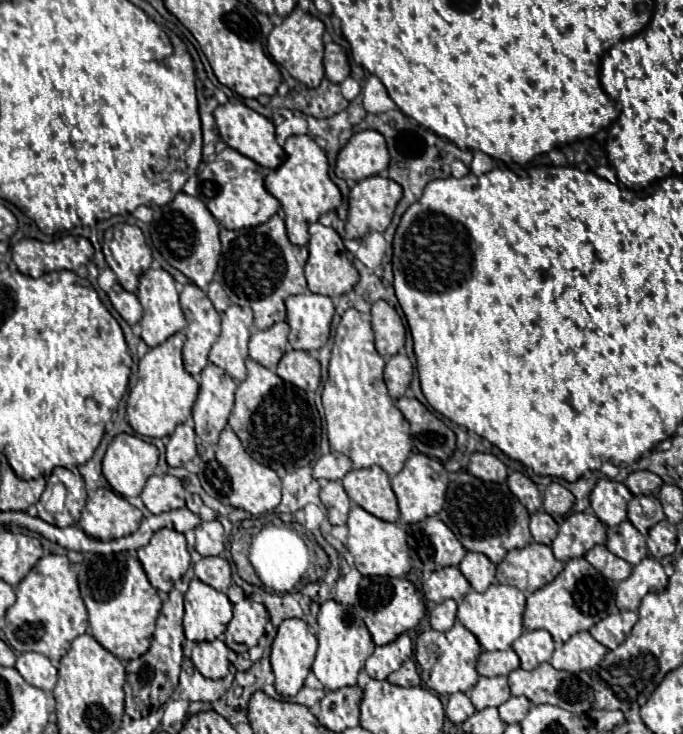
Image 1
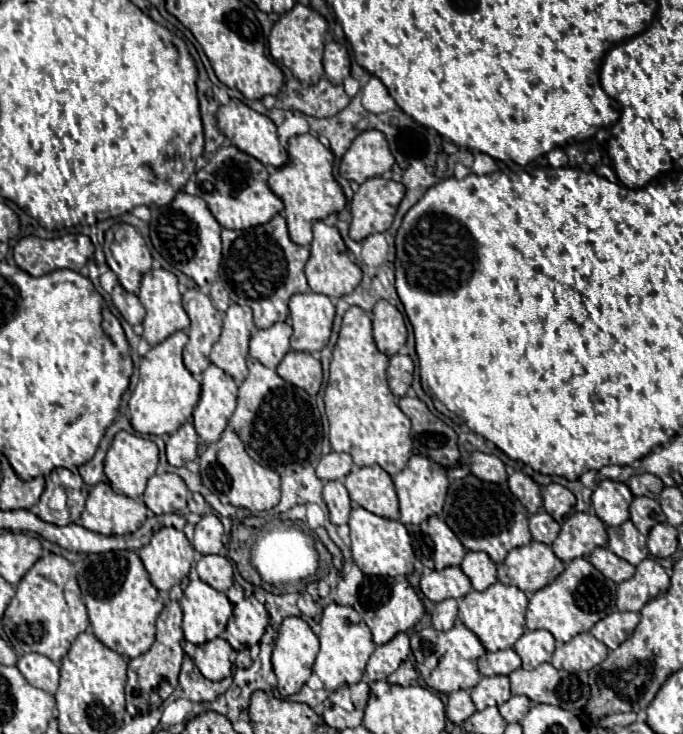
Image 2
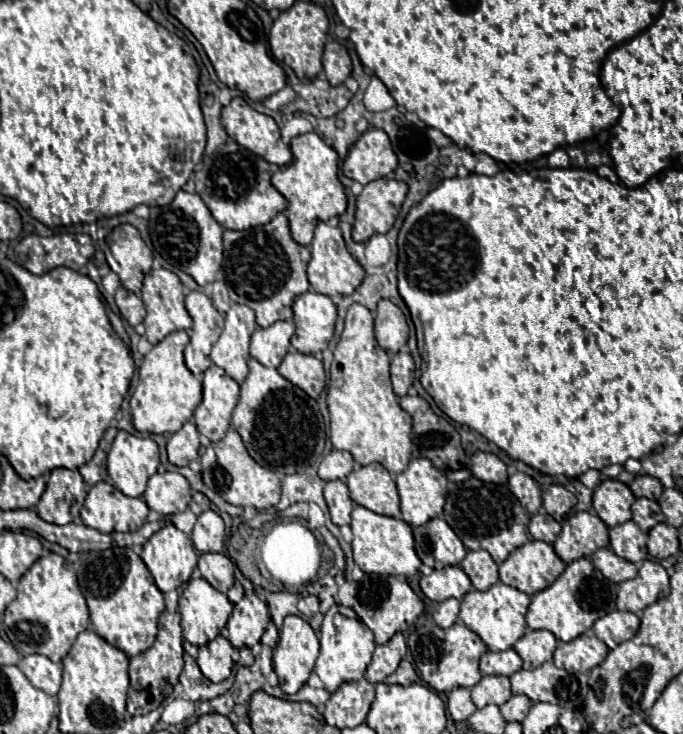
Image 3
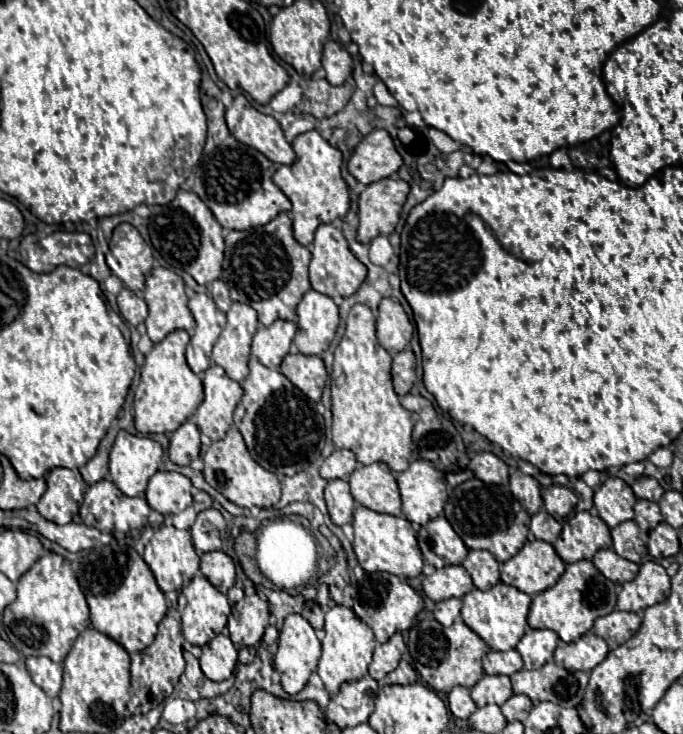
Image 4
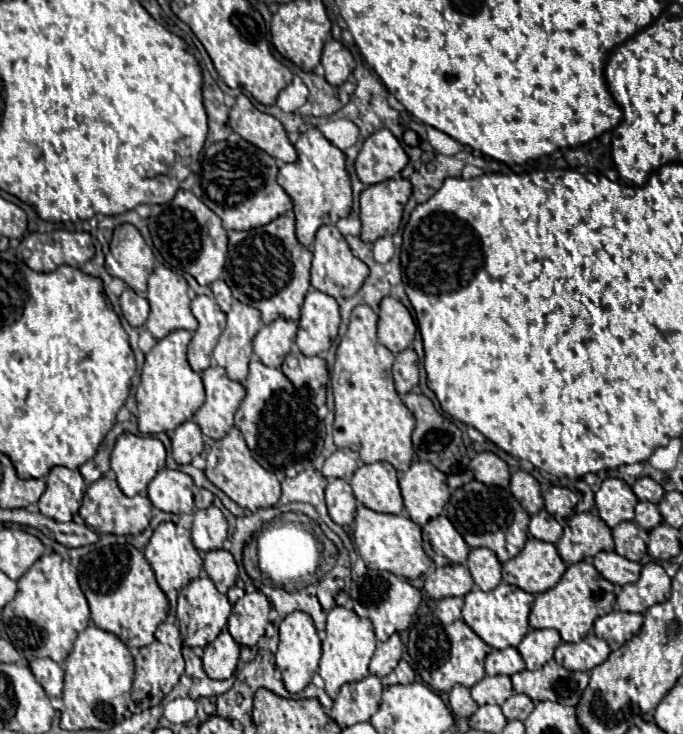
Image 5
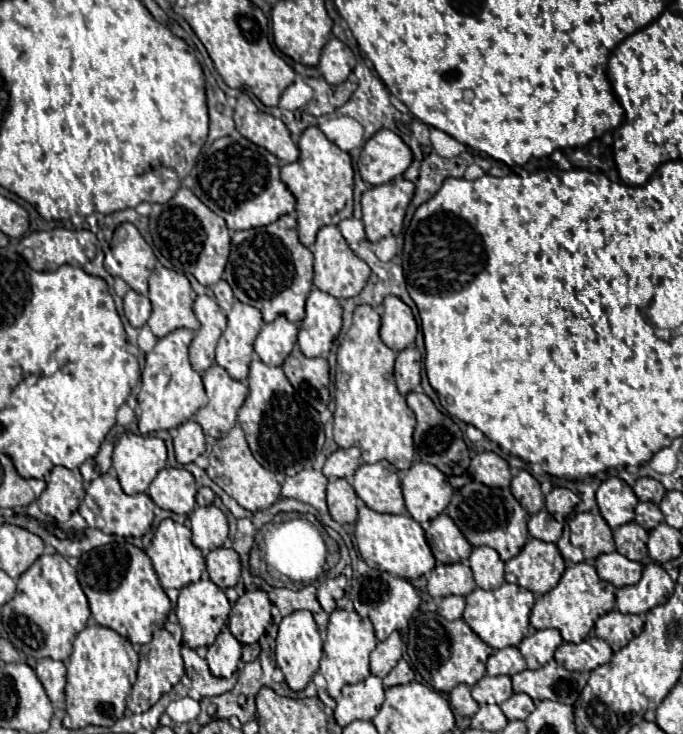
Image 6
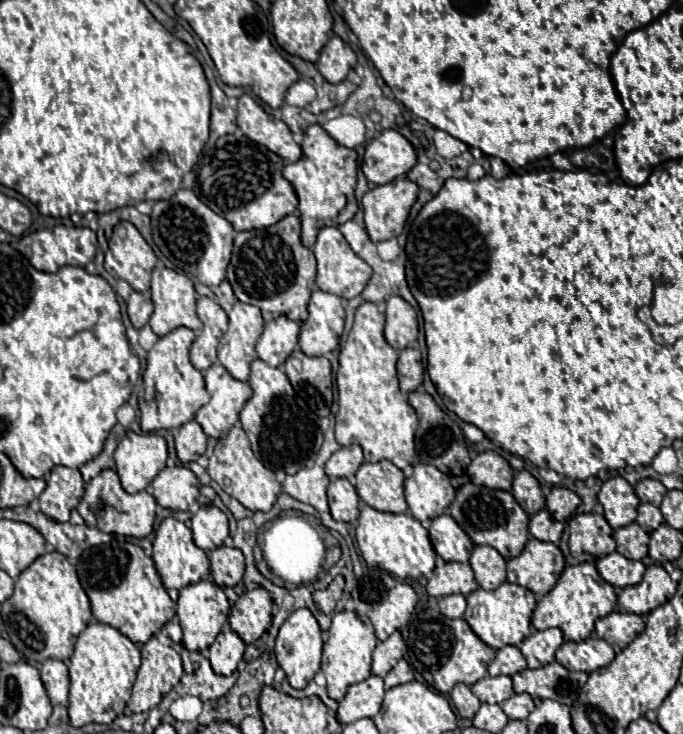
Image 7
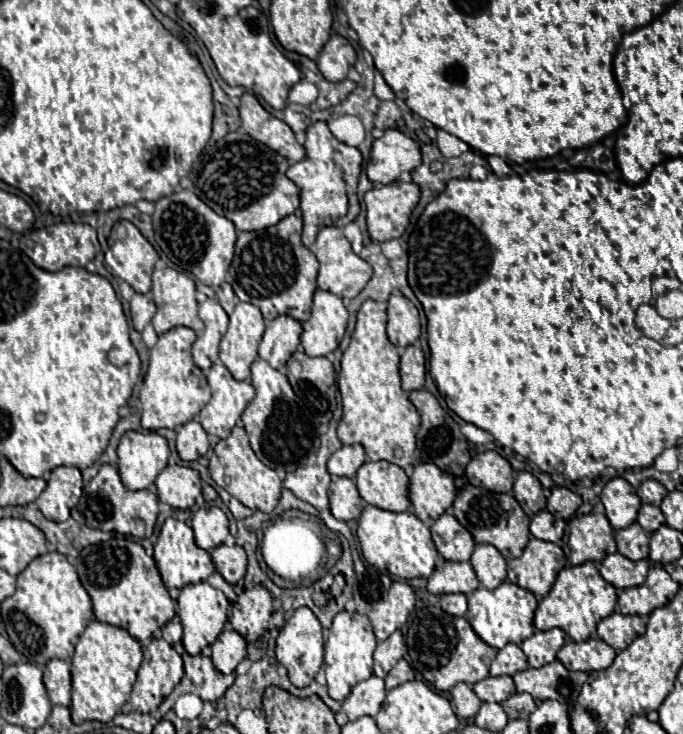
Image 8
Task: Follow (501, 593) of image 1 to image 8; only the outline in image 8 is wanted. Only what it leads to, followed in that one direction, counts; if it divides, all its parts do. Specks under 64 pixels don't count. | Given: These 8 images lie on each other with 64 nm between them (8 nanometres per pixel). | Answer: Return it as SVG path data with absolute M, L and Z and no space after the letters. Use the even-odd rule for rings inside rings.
M504 582L496 590L486 590L486 588L476 588L476 592L470 592L468 596L468 610L466 610L466 620L474 628L474 632L492 648L504 648L506 644L514 642L520 644L522 640L530 638L534 632L534 610L536 610L536 598L532 592L520 588L518 584Z

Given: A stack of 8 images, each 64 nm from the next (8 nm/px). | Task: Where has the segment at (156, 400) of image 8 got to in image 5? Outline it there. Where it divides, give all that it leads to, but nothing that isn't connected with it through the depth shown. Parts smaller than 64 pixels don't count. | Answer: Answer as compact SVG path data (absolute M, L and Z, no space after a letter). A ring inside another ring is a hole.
M174 330L146 354L142 368L142 382L136 392L138 402L138 430L142 434L170 432L182 422L190 420L200 404L204 404L204 386L200 374L196 374L186 360L186 346L192 334L188 330Z

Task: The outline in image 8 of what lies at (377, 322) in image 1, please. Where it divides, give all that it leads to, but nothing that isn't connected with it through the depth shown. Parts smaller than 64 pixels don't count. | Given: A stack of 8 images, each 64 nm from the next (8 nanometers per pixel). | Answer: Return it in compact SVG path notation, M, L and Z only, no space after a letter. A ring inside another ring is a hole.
M392 294L388 300L388 338L394 346L404 348L420 336L420 316L416 306L402 294Z

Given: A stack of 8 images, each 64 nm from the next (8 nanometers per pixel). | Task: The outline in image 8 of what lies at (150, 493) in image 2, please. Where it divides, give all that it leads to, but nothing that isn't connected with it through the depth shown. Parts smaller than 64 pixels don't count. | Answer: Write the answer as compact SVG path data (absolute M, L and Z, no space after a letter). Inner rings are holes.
M166 466L156 478L158 500L172 508L190 508L202 492L202 480L188 466Z

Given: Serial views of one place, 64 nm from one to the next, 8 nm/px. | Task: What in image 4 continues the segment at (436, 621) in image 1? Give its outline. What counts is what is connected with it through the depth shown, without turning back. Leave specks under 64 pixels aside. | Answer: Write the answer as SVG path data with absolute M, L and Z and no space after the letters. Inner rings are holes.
M448 598L448 600L436 602L434 618L436 618L442 626L452 626L452 622L460 616L460 608L462 608L462 600L460 600L460 598Z

